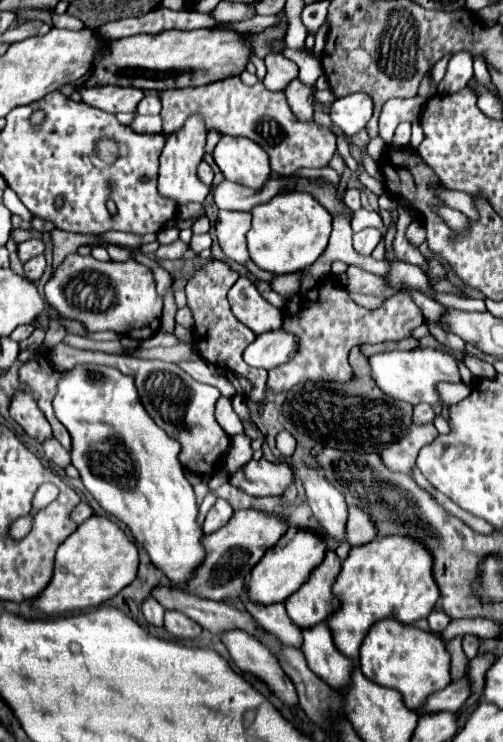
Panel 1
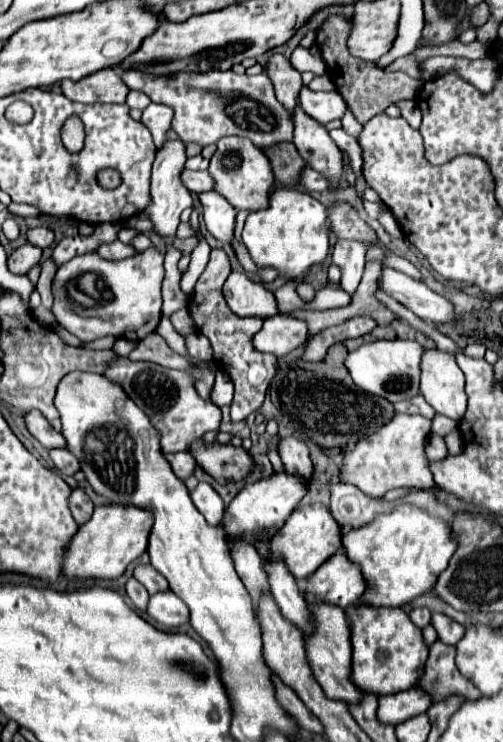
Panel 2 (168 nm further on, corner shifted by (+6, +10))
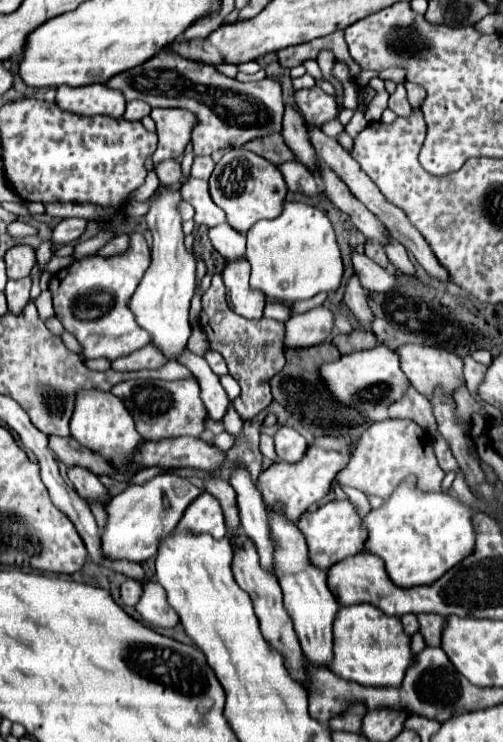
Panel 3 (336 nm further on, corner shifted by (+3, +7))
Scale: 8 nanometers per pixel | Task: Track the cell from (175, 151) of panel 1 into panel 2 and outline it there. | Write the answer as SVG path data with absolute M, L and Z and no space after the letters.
M180 138L166 140L162 144L162 148L156 152L156 160L152 166L152 186L150 186L152 202L144 212L154 222L154 230L162 238L176 234L182 210L192 206L192 194L190 194L190 190L186 190L186 186L182 186L182 178L180 178L180 174L184 170L184 162L186 162L186 144Z

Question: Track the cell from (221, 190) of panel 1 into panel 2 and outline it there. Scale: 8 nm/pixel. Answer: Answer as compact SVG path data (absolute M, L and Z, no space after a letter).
M184 170L182 172L182 182L192 192L212 192L214 190L214 180L210 178L208 170L202 170L202 172Z

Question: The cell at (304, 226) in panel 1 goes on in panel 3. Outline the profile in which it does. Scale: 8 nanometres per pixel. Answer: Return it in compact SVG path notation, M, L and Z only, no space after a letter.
M287 201L277 219L257 221L249 229L245 257L251 263L251 289L279 303L295 303L321 291L337 291L343 279L341 251L331 221L319 207L299 201Z

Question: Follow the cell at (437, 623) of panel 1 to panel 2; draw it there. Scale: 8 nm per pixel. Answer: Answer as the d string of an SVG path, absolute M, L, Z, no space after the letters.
M414 608L412 612L410 612L410 620L418 626L418 628L424 628L424 626L428 626L430 624L430 610L428 608Z

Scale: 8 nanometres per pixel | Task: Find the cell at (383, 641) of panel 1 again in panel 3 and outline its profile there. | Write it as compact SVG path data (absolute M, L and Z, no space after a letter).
M369 603L339 607L337 621L333 623L333 665L329 669L341 679L369 687L399 687L413 659L409 635L403 631L399 617L389 617Z

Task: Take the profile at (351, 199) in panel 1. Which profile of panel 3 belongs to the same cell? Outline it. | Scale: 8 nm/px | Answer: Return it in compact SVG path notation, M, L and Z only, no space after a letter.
M287 161L285 165L279 165L277 167L287 183L287 189L291 193L303 193L303 195L317 195L319 189L317 189L317 179L315 175L301 163L297 161Z

